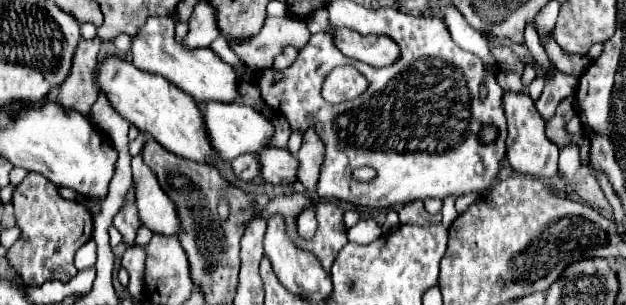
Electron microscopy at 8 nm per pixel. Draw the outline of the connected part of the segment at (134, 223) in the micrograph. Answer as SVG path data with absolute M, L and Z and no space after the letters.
M136 203L124 205L124 207L120 209L120 213L117 213L114 217L112 224L121 233L122 241L124 241L128 247L134 245L136 231L142 227L142 221L140 221L140 215L138 215Z

